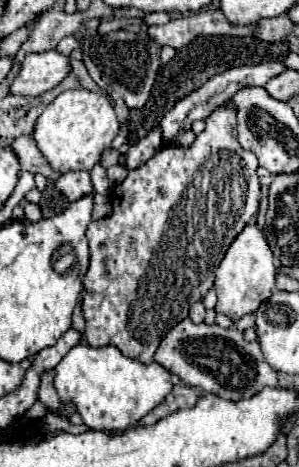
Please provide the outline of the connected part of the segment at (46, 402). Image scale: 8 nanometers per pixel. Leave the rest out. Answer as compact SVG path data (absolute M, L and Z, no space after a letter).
M54 370L42 372L40 388L38 388L38 402L46 410L50 410L54 414L60 414L60 416L66 416L66 418L70 418L76 412L74 404L68 404L68 402L60 400L60 396L58 396L58 392L54 388Z

